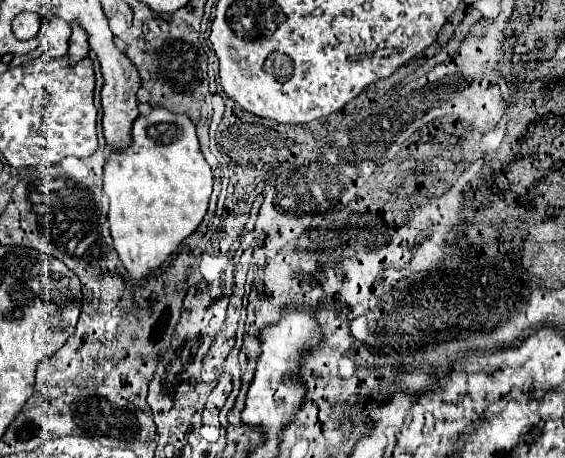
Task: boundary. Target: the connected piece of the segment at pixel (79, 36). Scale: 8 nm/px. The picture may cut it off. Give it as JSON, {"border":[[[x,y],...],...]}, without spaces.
{"border":[[[72,22],[72,36],[70,36],[70,48],[68,48],[68,56],[70,56],[70,62],[76,64],[78,60],[82,60],[88,52],[90,52],[90,46],[88,46],[88,36],[86,32],[80,28],[80,24]]]}

